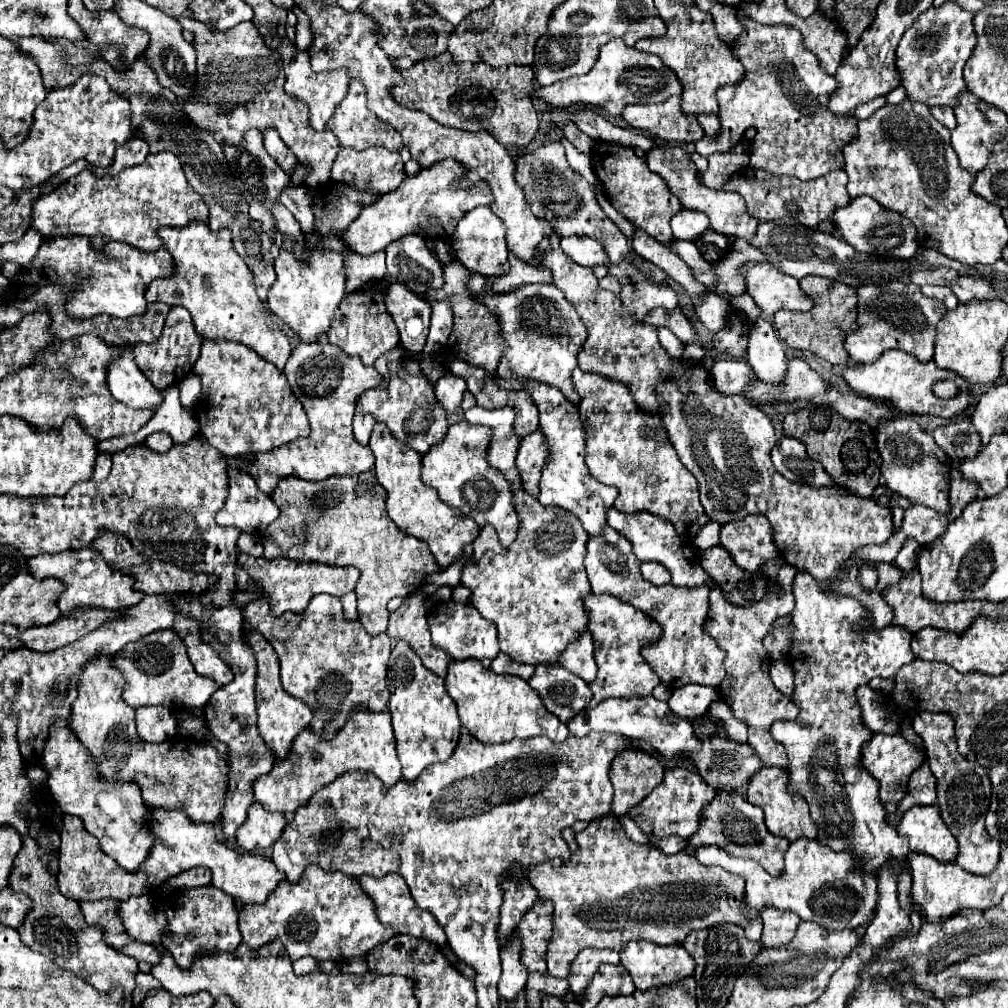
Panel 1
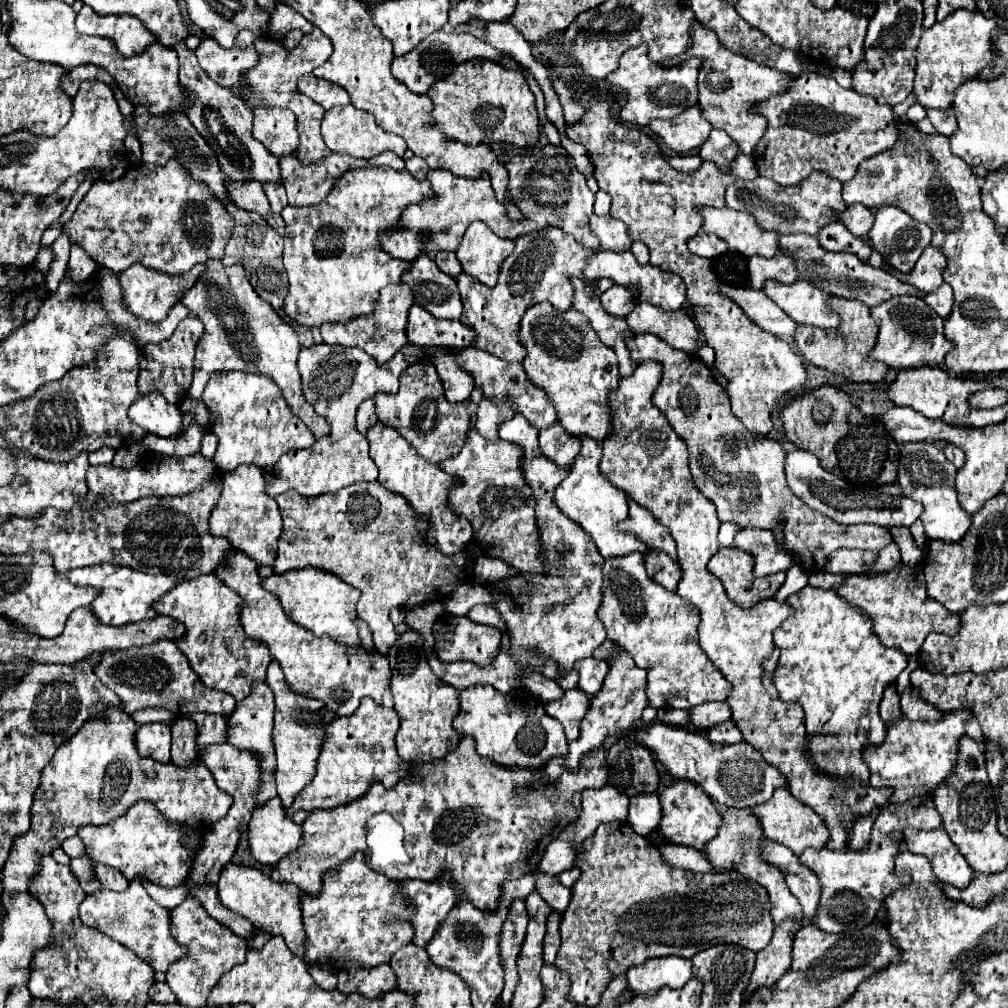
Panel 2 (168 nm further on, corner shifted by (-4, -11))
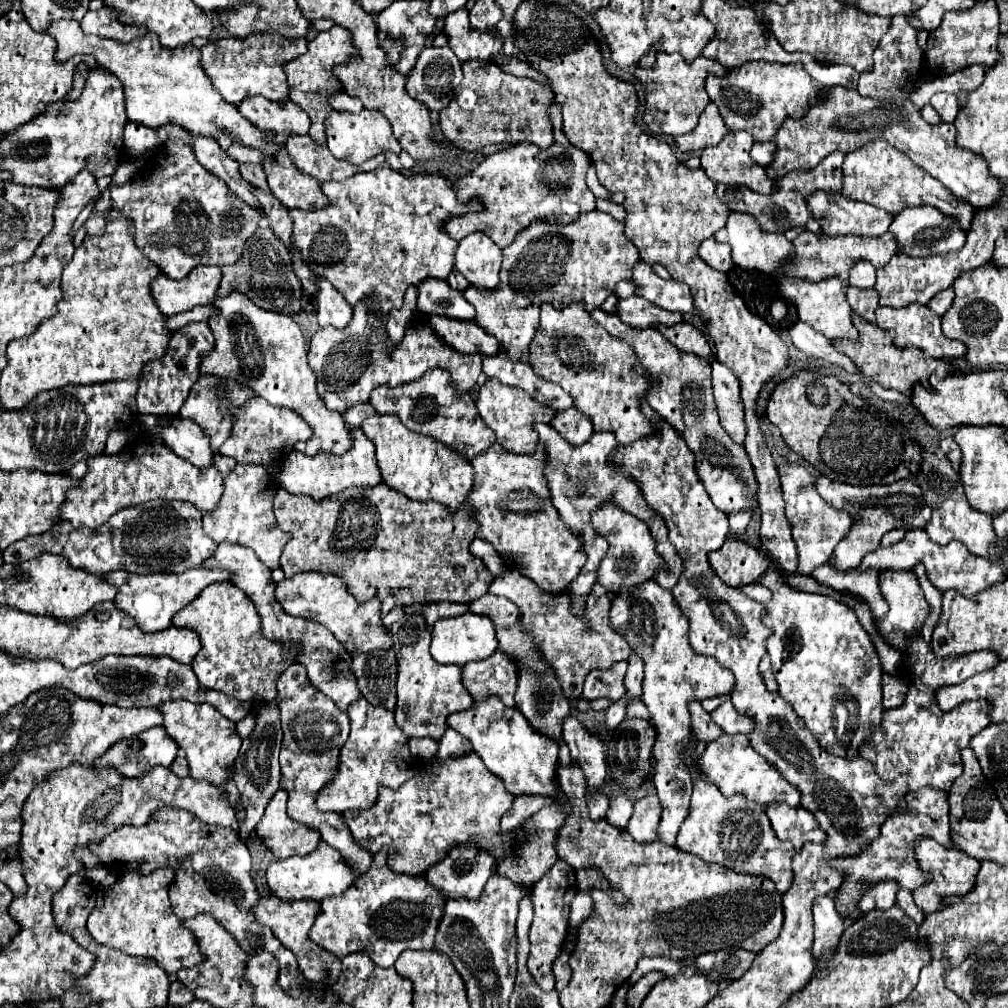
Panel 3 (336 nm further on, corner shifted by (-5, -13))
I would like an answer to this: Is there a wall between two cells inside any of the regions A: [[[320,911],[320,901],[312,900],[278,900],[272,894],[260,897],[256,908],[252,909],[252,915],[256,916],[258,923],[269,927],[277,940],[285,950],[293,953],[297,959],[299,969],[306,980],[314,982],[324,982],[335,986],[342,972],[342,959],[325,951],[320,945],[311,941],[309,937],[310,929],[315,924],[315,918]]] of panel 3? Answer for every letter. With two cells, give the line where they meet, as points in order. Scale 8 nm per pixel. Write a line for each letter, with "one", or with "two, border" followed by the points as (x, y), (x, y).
A: one

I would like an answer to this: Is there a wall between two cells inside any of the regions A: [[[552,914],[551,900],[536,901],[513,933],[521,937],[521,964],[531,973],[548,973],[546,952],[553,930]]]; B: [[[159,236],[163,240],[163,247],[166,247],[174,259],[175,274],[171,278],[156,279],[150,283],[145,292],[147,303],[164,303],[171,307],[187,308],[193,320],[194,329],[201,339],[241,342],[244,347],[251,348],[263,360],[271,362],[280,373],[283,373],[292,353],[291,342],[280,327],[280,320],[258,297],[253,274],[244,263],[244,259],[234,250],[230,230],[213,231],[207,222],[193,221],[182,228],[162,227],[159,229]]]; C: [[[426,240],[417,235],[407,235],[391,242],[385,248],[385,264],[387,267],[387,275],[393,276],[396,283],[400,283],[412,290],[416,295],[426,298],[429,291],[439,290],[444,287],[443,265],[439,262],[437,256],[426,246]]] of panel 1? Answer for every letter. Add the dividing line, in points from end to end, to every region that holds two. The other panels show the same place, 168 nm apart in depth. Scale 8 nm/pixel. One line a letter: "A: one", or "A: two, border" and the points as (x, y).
A: one
B: one
C: one

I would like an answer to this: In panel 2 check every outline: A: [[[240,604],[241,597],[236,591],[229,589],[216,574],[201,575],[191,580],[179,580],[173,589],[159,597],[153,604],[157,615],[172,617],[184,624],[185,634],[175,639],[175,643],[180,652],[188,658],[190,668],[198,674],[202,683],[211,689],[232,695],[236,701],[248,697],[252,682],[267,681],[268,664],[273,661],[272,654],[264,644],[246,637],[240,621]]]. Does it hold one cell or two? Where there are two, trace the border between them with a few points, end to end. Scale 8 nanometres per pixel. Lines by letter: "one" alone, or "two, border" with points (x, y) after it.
A: one

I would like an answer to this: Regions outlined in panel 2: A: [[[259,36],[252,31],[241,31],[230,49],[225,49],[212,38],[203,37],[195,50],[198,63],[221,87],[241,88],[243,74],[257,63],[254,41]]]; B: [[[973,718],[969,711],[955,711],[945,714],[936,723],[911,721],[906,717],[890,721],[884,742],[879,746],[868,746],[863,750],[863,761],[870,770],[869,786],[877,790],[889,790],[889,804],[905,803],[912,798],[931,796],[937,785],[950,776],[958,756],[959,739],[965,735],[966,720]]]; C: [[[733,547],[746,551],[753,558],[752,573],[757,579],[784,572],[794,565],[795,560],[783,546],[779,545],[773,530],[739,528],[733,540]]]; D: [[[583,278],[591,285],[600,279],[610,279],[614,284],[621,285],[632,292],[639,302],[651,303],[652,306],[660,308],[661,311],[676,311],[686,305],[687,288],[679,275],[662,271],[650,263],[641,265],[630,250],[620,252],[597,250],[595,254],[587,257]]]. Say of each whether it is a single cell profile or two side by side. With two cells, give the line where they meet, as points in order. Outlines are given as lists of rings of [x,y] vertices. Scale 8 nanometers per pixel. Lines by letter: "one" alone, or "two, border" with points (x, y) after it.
A: one
B: one
C: one
D: one

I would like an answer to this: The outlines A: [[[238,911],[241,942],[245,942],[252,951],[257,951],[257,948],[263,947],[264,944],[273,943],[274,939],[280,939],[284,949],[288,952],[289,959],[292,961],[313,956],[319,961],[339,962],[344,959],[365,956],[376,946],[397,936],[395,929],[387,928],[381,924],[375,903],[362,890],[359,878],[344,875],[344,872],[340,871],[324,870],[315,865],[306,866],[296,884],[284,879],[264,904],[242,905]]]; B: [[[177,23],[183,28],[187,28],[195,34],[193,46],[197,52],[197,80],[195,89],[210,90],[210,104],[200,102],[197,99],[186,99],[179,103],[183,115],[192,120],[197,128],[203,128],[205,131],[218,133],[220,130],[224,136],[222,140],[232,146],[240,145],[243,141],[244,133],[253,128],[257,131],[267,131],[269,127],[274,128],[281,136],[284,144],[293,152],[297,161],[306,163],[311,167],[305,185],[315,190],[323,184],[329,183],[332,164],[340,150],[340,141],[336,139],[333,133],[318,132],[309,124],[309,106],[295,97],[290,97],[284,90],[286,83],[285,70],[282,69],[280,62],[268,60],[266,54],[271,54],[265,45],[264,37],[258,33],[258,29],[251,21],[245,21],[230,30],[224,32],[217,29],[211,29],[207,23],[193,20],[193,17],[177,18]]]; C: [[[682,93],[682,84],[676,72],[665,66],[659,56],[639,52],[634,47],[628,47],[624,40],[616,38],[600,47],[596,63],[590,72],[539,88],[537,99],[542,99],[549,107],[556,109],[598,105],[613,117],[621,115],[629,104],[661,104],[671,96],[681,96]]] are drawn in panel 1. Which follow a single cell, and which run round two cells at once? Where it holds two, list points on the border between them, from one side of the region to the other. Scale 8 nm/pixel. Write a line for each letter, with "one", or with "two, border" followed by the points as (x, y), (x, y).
A: one
B: one
C: one

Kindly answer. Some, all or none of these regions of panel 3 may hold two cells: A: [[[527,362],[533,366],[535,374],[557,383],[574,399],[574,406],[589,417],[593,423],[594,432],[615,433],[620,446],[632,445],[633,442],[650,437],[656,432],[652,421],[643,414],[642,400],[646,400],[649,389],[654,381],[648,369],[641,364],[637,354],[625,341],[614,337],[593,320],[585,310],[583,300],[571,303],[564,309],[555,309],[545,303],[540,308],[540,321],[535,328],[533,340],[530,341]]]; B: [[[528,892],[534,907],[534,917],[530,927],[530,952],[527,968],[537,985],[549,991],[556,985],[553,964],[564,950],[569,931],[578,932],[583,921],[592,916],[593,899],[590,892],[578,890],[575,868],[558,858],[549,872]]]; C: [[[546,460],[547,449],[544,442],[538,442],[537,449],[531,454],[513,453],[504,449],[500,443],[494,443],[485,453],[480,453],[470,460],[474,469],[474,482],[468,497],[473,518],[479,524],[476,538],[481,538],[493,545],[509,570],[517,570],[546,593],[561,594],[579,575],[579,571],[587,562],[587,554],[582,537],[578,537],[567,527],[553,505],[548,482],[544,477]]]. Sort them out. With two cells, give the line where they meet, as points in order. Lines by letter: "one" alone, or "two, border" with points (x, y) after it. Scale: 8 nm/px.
A: one
B: two, border (578, 890), (569, 905), (567, 921), (569, 930)
C: one

